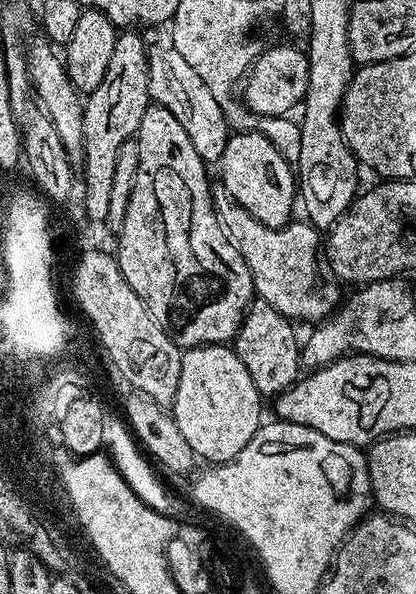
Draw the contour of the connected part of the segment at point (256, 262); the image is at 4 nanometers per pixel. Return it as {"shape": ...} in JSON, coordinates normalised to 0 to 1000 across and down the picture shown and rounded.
{"shape":[[[534,311],[517,313],[512,323],[514,345],[524,350],[534,380],[543,384],[553,404],[577,419],[587,439],[596,439],[613,498],[700,540],[728,537],[743,547],[762,547],[791,537],[817,510],[815,478],[803,473],[764,476],[764,463],[755,458],[764,449],[762,436],[769,436],[767,384],[743,372],[700,372],[678,384],[647,384],[596,352],[555,335]]]}

